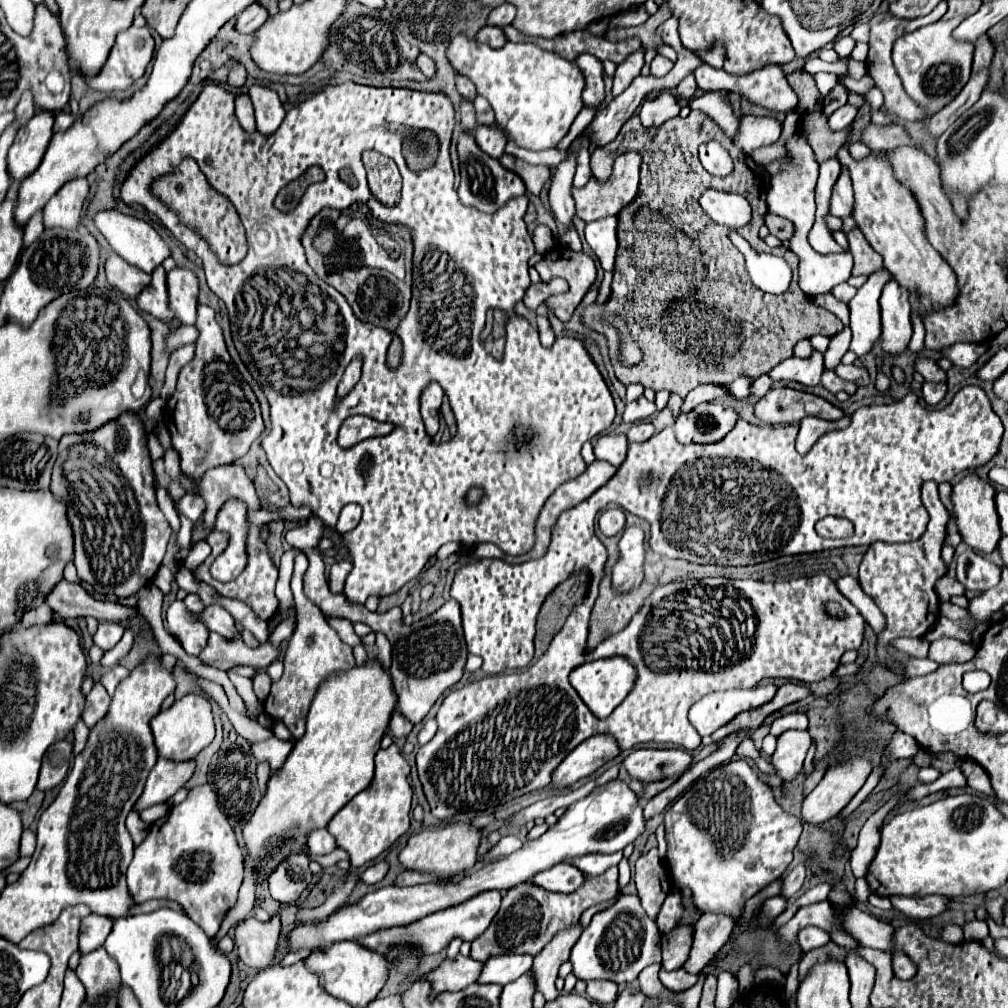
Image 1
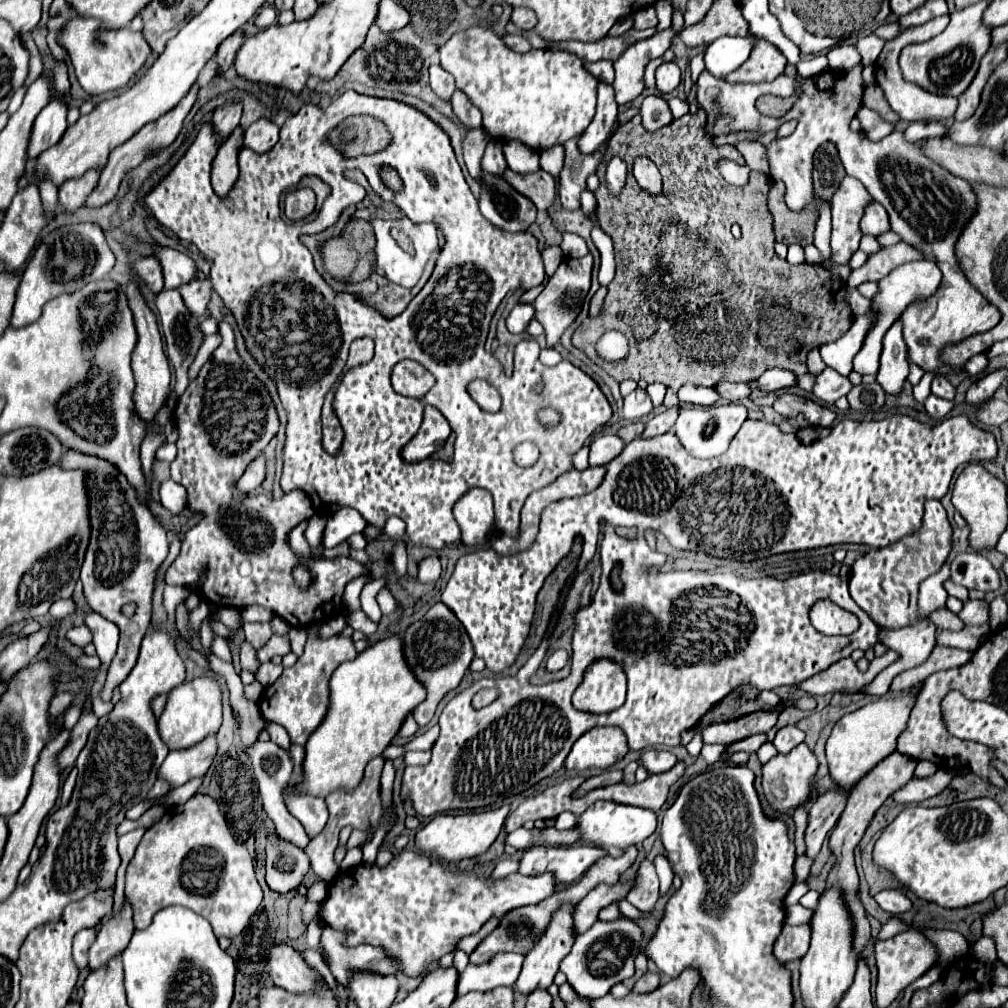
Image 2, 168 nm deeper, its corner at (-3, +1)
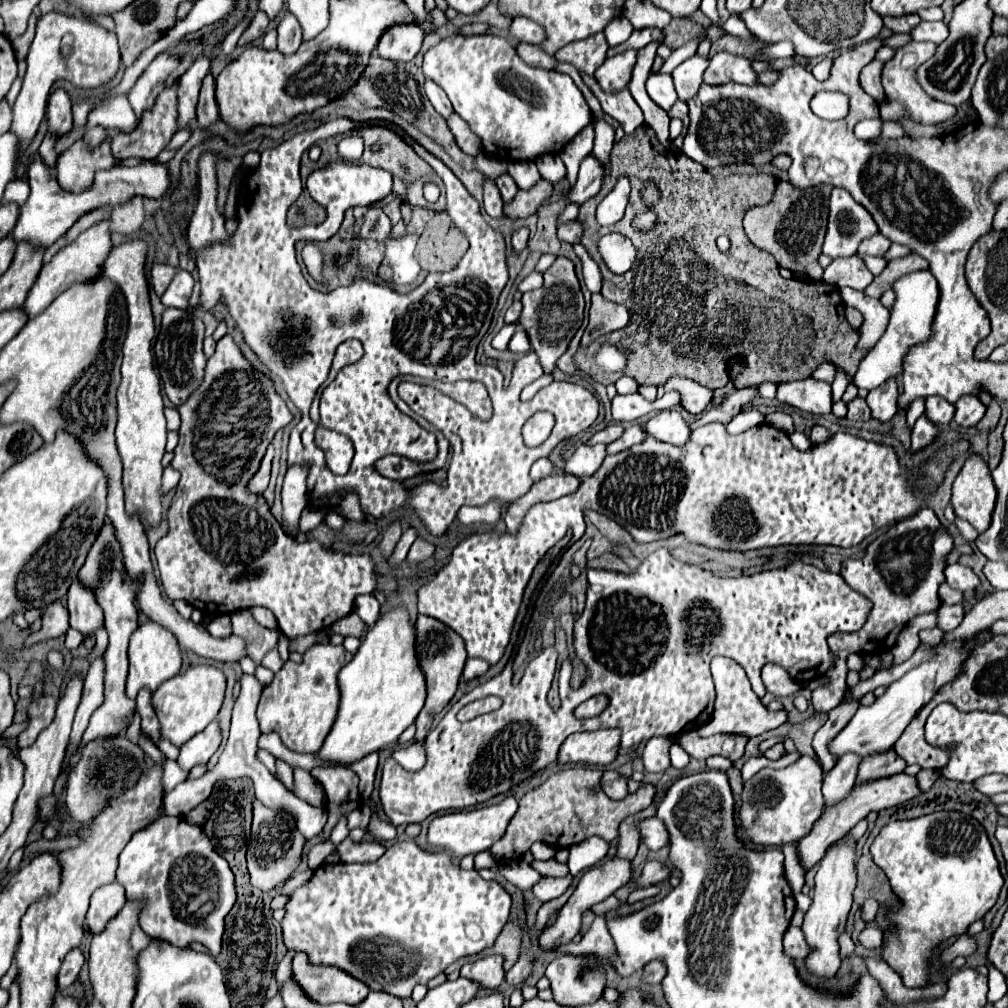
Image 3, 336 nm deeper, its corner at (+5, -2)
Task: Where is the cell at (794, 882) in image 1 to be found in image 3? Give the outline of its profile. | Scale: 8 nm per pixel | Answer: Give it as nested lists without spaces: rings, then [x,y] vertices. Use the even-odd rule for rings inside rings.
[[[848,752],[848,756],[842,756],[836,764],[834,770],[830,770],[824,776],[824,784],[822,784],[822,792],[824,792],[824,800],[826,806],[832,806],[836,802],[840,802],[842,798],[848,796],[848,792],[854,786],[856,780],[856,772],[860,766],[860,756],[852,756]]]

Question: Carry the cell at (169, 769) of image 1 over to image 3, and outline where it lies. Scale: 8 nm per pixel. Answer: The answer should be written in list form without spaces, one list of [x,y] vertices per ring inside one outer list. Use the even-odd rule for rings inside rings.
[[[212,720],[212,724],[208,724],[208,728],[200,732],[200,736],[194,736],[192,740],[188,740],[188,744],[184,744],[184,748],[180,748],[178,766],[182,770],[190,770],[198,764],[206,764],[210,756],[218,750],[220,740],[222,740],[220,724],[218,720]]]

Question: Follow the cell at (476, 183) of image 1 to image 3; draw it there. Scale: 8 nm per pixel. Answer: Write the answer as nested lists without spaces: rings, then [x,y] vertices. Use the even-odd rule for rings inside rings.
[[[520,228],[512,234],[512,250],[518,254],[526,248],[526,242],[528,242],[528,228]]]

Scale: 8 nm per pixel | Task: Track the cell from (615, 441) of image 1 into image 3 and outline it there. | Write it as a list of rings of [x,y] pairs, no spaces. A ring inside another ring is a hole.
[[[582,444],[574,450],[570,458],[566,458],[564,472],[578,478],[592,476],[600,468],[604,456],[606,456],[606,444],[594,444],[594,446]]]

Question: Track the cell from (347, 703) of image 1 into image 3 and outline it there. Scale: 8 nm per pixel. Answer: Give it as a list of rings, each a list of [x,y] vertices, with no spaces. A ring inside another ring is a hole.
[[[390,608],[382,614],[366,632],[358,652],[354,658],[340,670],[338,684],[340,684],[340,710],[338,718],[324,740],[324,746],[316,756],[322,760],[332,760],[338,764],[352,764],[364,758],[370,752],[376,752],[388,744],[394,744],[400,734],[414,724],[416,716],[420,714],[424,700],[426,700],[426,682],[424,672],[416,658],[416,630],[410,624],[410,616],[406,608]]]

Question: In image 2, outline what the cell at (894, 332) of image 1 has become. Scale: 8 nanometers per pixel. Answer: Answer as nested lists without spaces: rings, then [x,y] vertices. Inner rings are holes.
[[[898,319],[884,335],[878,383],[886,393],[900,393],[908,377],[908,347],[902,337],[902,319]]]

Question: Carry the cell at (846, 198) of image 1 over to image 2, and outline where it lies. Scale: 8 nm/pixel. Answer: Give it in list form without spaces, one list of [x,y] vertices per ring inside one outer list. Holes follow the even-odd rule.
[[[870,201],[864,207],[864,217],[860,219],[860,229],[862,229],[862,233],[870,233],[874,237],[878,237],[880,233],[890,229],[888,215],[886,215],[884,207],[878,201]]]

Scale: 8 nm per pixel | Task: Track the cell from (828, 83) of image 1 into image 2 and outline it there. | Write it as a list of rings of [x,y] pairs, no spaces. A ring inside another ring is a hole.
[[[874,34],[859,39],[856,43],[856,48],[862,57],[863,65],[874,64],[884,45],[885,40],[876,37]]]

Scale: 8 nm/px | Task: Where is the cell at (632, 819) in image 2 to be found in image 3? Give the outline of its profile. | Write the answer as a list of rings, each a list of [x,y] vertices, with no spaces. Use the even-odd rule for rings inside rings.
[[[650,818],[644,820],[644,824],[640,824],[640,832],[642,832],[642,842],[654,852],[660,850],[664,846],[670,844],[668,840],[668,830],[664,828],[664,822],[658,818]]]

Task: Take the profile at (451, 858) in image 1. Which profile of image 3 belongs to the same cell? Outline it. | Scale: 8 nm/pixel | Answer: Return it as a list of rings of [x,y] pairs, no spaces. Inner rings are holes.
[[[508,796],[500,804],[494,806],[484,806],[484,808],[474,808],[474,810],[460,810],[444,816],[436,816],[430,822],[428,828],[428,844],[436,846],[440,850],[448,850],[450,854],[462,858],[466,854],[478,854],[488,850],[500,836],[504,836],[512,816],[518,810],[518,800],[514,796]]]

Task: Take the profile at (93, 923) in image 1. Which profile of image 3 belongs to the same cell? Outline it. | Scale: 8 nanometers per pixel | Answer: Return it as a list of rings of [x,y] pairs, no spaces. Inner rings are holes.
[[[74,948],[66,958],[64,958],[64,962],[62,962],[62,968],[60,968],[60,972],[58,972],[58,976],[56,976],[56,984],[58,984],[58,990],[64,990],[64,988],[68,988],[76,978],[78,978],[78,972],[80,972],[80,968],[82,968],[82,964],[84,964],[84,956],[82,956],[82,952],[78,950],[78,948]]]

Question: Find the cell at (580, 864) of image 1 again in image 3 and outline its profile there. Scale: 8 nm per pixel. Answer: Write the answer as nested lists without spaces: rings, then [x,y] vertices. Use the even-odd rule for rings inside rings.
[[[568,874],[566,878],[550,878],[550,876],[544,876],[544,878],[532,888],[532,892],[534,892],[534,896],[536,896],[538,900],[550,902],[550,900],[560,898],[560,896],[566,892],[566,888],[570,886],[570,882],[572,882],[572,876],[570,876],[570,874]]]

